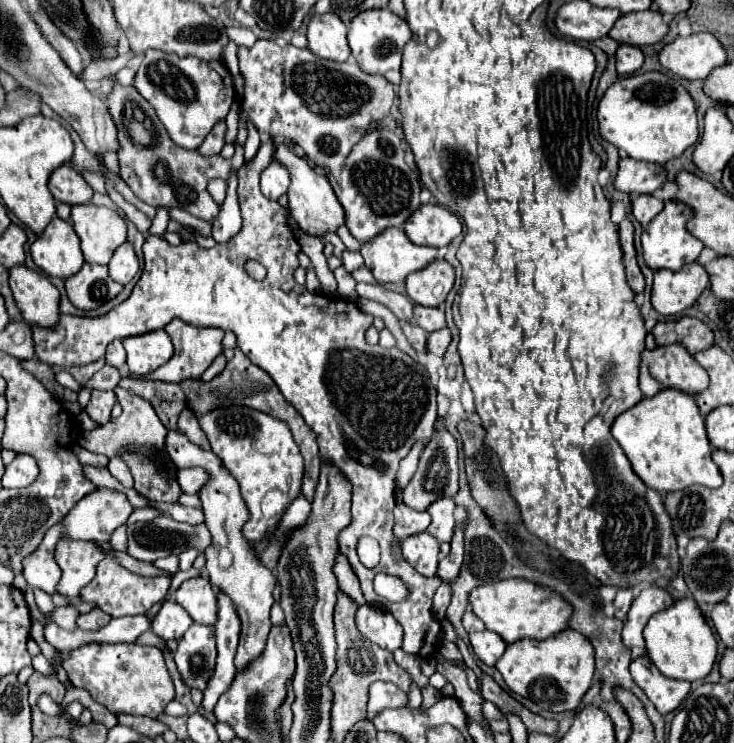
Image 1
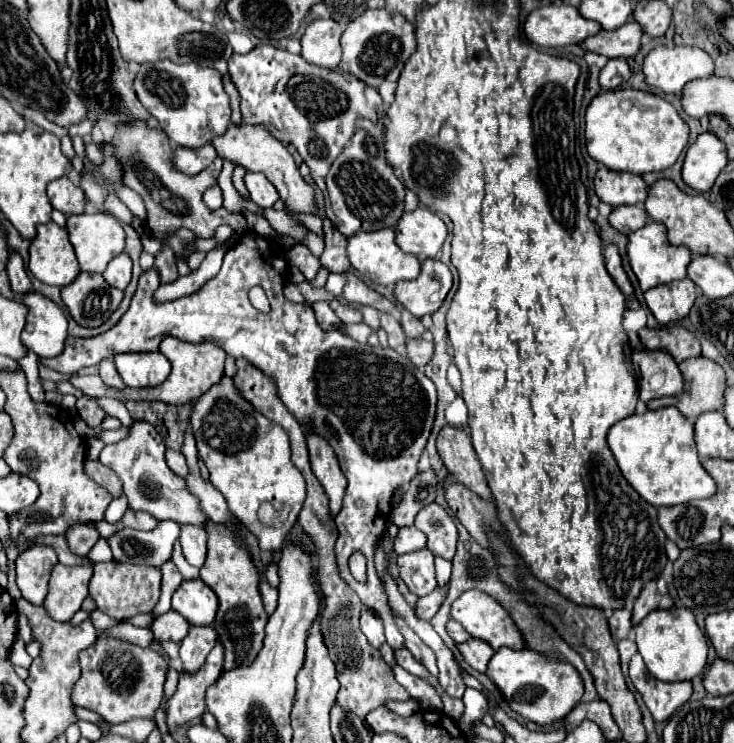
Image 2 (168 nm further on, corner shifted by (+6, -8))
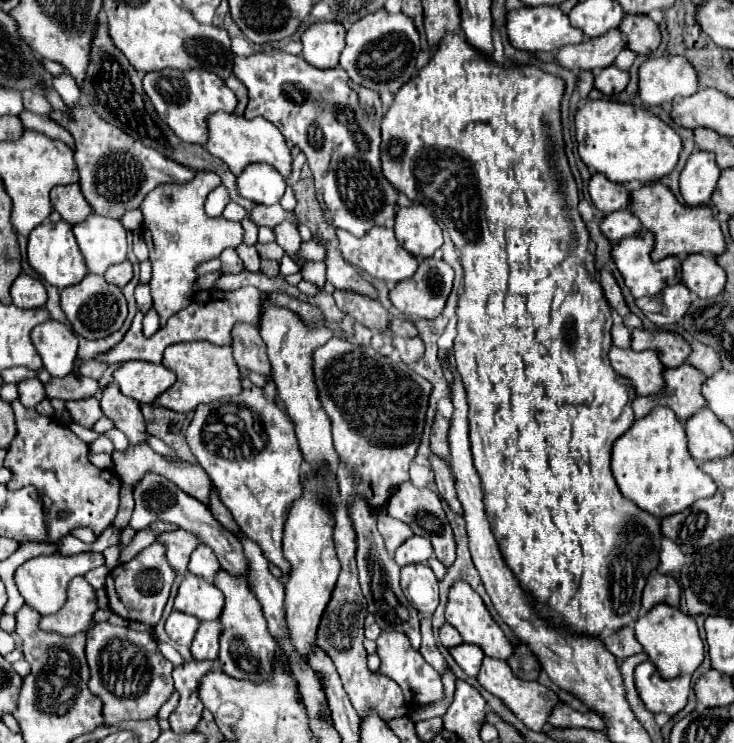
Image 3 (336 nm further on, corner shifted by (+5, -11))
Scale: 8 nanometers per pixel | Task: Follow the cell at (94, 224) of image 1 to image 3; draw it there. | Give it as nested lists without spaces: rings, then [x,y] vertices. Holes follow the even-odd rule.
[[[90,214],[88,220],[74,224],[74,236],[92,274],[104,274],[108,266],[126,260],[128,238],[120,220]]]

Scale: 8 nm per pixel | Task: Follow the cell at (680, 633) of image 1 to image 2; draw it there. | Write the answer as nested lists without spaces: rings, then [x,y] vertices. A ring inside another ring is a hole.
[[[673,607],[673,609],[657,609],[651,615],[647,615],[639,625],[635,625],[635,641],[639,647],[641,657],[645,659],[645,665],[649,673],[661,681],[683,681],[693,679],[695,675],[701,675],[707,663],[707,639],[699,625],[695,623],[695,615],[691,609],[685,607]]]

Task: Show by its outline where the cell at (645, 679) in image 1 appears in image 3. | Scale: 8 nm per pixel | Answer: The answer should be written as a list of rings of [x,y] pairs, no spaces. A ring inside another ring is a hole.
[[[650,660],[636,666],[634,682],[638,694],[652,714],[666,712],[668,716],[678,714],[690,696],[690,676],[678,676],[674,680],[662,680]]]

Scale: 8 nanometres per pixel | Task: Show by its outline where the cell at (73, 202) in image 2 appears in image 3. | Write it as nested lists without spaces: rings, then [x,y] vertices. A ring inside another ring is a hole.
[[[68,184],[68,186],[56,186],[50,192],[54,210],[66,220],[68,224],[78,224],[86,220],[92,212],[90,204],[80,192],[80,184]]]

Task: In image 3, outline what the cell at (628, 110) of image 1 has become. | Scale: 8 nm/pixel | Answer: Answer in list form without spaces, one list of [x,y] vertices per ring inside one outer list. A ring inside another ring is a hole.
[[[588,100],[576,112],[578,154],[586,166],[604,174],[612,182],[628,184],[632,180],[650,182],[670,174],[682,150],[682,138],[676,130],[646,108],[612,100]]]

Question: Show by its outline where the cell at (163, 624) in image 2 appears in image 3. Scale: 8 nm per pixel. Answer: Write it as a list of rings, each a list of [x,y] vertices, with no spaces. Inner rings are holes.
[[[172,610],[168,620],[166,620],[166,634],[170,636],[170,640],[174,640],[176,644],[184,644],[190,646],[196,630],[200,626],[200,620],[196,620],[194,616],[188,616],[184,612]]]

